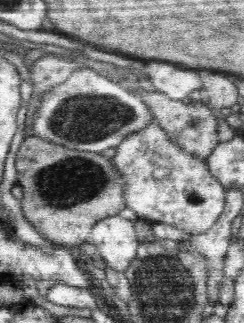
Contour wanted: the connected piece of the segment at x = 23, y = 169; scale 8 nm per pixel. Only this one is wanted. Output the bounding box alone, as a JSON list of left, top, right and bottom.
[16,136,126,249]

